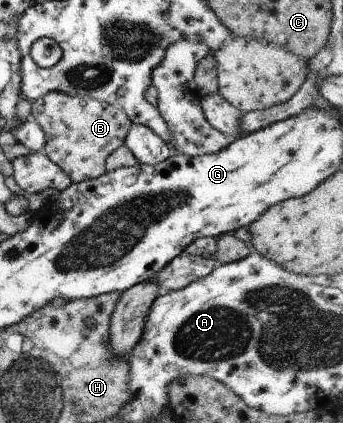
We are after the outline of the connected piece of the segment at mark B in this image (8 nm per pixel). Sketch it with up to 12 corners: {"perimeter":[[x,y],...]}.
{"perimeter":[[51,92],[30,104],[47,159],[71,183],[105,173],[123,110]]}

